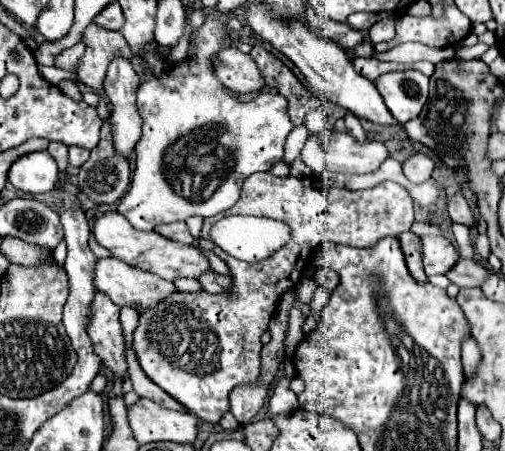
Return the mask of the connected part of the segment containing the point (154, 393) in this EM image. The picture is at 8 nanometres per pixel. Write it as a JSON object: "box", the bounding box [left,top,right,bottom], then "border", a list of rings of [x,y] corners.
{"box":[125,347,183,411],"border":[[[129,347],[125,351],[127,355],[127,365],[129,365],[129,379],[133,383],[133,391],[141,397],[147,397],[155,403],[159,403],[161,407],[167,407],[167,409],[175,409],[175,411],[183,411],[181,403],[175,403],[173,397],[169,397],[165,391],[161,391],[161,387],[157,387],[147,375],[145,371],[141,371],[141,365],[137,363],[137,355],[133,355],[133,347]]]}

